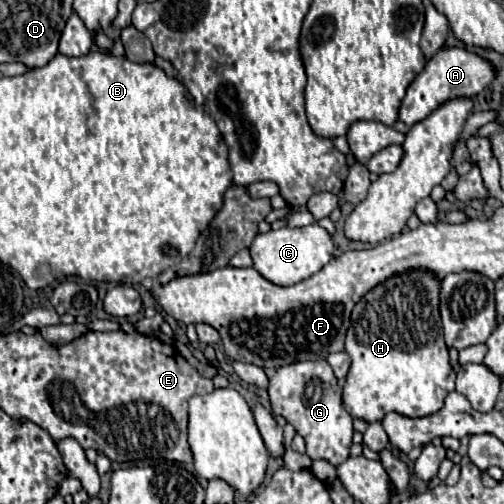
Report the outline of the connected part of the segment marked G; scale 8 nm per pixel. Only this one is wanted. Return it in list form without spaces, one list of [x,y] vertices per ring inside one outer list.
[[[307,360],[295,362],[289,366],[277,368],[269,378],[269,400],[273,414],[283,416],[299,436],[307,442],[307,456],[311,460],[327,460],[333,466],[339,466],[349,458],[351,436],[353,436],[353,418],[343,406],[341,388],[333,376],[331,366],[325,360]]]

